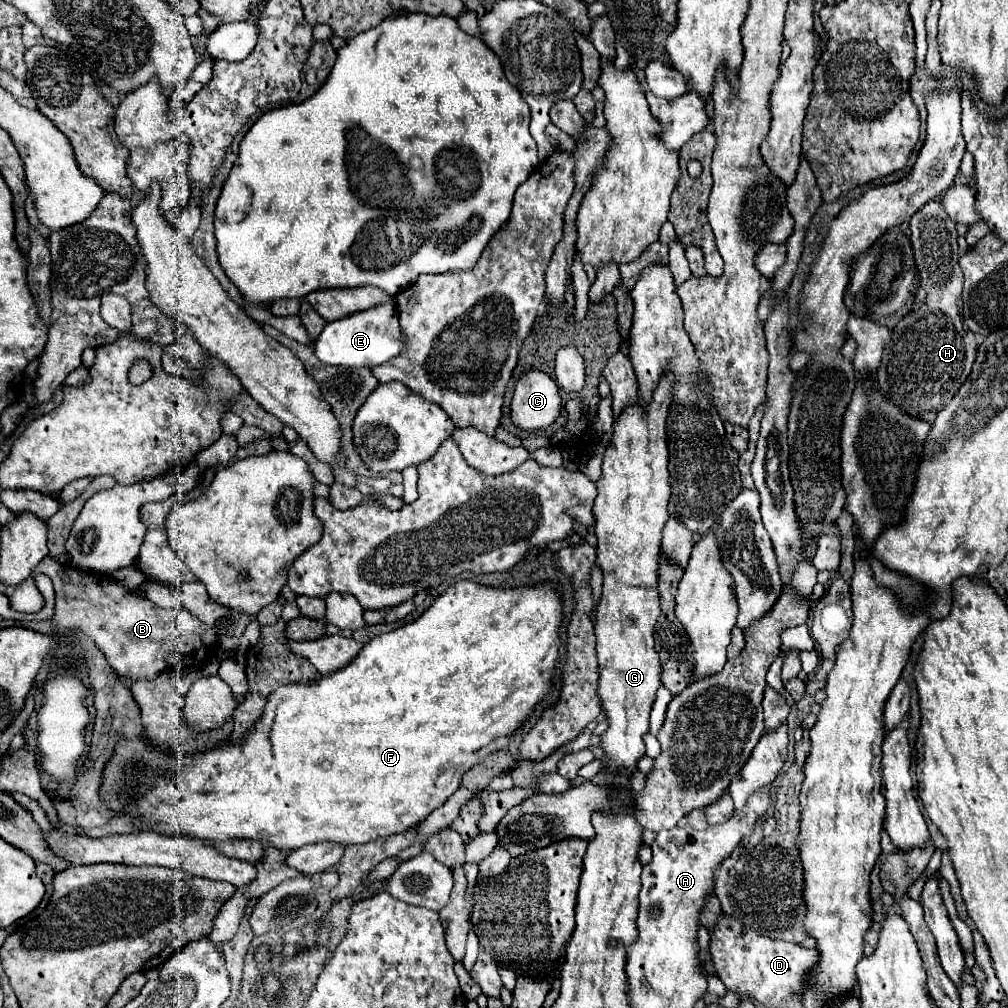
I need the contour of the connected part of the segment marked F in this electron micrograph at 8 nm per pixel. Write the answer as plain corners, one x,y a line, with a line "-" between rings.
458,581
456,585
446,589
440,597
436,597
436,601
412,623
406,623
390,633
380,633
374,639
370,639
364,645
364,649
360,649
360,653
344,669
330,673
330,677
318,677
310,685
292,683
274,689
268,697
262,717
246,731
246,735
240,741
224,741
216,749
186,755
178,747
160,749
158,745
146,741
144,735
132,739
118,737
114,755
104,765
102,771
100,801
104,803
106,809
116,813
118,817
130,815
136,827
146,831
158,831
162,835
184,835
204,841
252,839
252,841
264,841
280,851
292,851
302,845
322,843
322,841
332,841
340,845
362,845
378,837
404,833
410,827
416,827
420,821
424,821
424,817
428,817
428,813
432,813
436,807
440,807
460,787
462,775
492,751
488,745
498,737
510,737
522,725
522,721
532,713
536,703
540,703
542,697
550,691
550,681
560,649
560,637
558,637
560,615
562,615
562,599
554,583
520,587
520,589
496,589
496,587
478,585
474,581

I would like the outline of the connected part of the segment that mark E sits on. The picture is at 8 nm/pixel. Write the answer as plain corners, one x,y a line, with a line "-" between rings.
394,297
376,309
366,309
364,313
352,313
352,317
342,317
326,323
324,331
314,343
316,357
328,365
342,367
374,367
398,357
404,349
404,335
398,323
398,313

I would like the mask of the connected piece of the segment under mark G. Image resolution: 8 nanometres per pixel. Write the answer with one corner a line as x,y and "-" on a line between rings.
666,373
652,397
652,403
646,407
630,405
620,415
614,425
612,441
606,447
602,463
602,479
596,483
598,495
592,505
594,513
594,533
598,537
598,555
596,563
602,569
602,599
596,607
596,651
598,651
598,669
600,669
600,687
598,695
602,709
608,719
608,731
602,733
604,747
604,765
616,773
618,769
634,771
640,757
644,757
644,733
648,733
648,715
656,697
660,683
660,661
654,649
654,625
660,617
658,605
658,557
660,557
660,539
662,527
668,521
668,499
670,499
670,473
668,473
668,449
666,449
666,417
668,405
672,401
672,383
674,375

